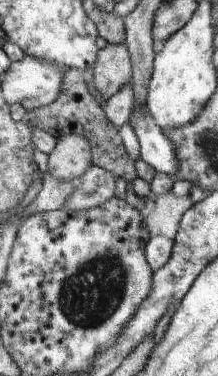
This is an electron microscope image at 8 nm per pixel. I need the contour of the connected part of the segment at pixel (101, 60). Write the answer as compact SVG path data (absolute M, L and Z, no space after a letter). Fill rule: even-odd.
M108 44L104 50L100 50L98 54L97 61L93 65L94 68L94 83L99 92L99 97L102 100L109 100L125 85L129 85L132 82L132 59L131 55L128 53L128 47L123 45L112 45Z

